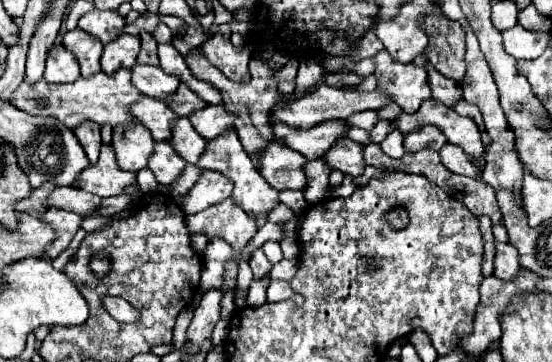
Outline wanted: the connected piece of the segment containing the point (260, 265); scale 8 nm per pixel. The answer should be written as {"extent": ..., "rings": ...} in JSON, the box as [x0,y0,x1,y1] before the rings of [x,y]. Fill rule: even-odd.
{"extent":[251,249,271,279],"rings":[[[257,249],[253,255],[251,255],[251,271],[253,271],[253,275],[255,275],[255,279],[261,279],[261,277],[265,277],[265,271],[269,271],[271,269],[271,263],[267,261],[267,257],[265,257],[265,253],[261,251],[261,249]]]}

